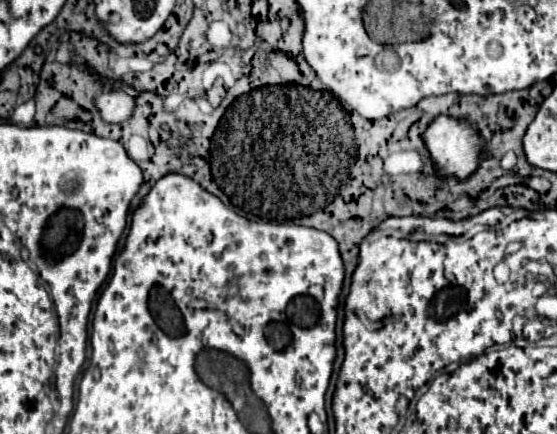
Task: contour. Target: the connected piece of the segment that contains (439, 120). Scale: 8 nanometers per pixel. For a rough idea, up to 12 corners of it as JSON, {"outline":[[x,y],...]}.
{"outline":[[437,115],[421,139],[439,179],[469,179],[485,141],[471,121]]}

